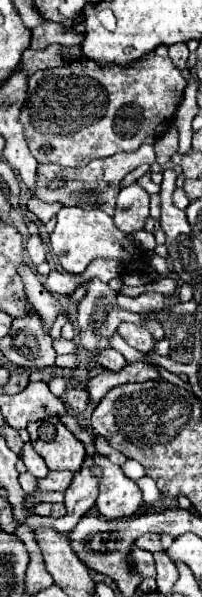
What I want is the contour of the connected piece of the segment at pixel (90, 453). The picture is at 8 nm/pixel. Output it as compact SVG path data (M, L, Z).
M79 428L79 430L75 430L73 432L75 434L75 438L79 438L83 444L85 444L85 448L87 448L87 458L93 458L95 454L97 454L97 450L95 450L95 434L91 432L91 430L87 430L87 428Z

